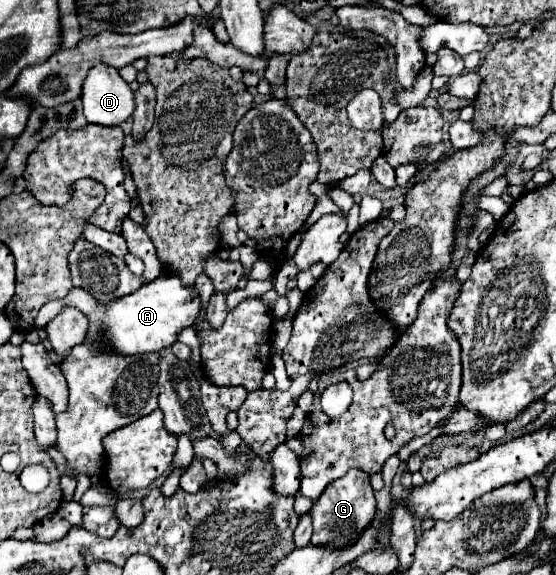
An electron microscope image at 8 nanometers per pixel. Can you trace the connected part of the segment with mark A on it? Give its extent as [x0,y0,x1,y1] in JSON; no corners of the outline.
[34,274,200,356]

